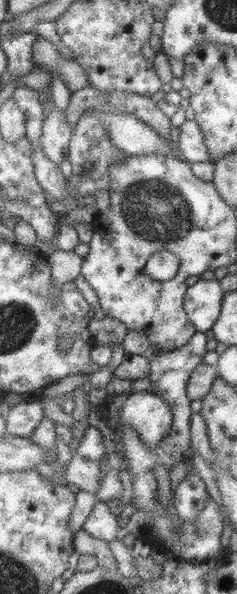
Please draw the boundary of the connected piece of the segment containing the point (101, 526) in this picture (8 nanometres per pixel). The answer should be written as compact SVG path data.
M97 501L81 529L92 537L109 542L121 536L116 520L116 515L109 510L106 503Z

